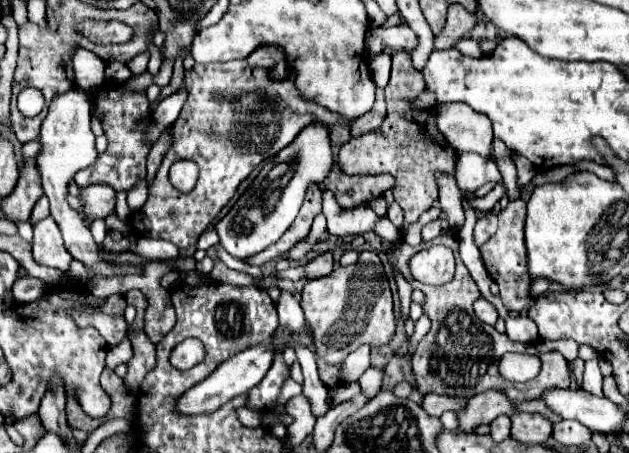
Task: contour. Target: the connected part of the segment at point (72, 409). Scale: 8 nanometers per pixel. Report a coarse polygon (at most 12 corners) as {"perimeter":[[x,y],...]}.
{"perimeter":[[67,401],[69,423],[83,431],[99,427],[99,419],[91,419],[79,401]]}

